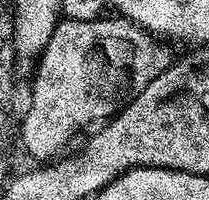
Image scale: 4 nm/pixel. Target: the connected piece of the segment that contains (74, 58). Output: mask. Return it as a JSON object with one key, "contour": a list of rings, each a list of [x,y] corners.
{"contour":[[[110,16],[98,20],[61,19],[35,61],[37,64],[36,77],[32,80],[32,101],[20,124],[20,140],[24,143],[25,150],[36,159],[33,161],[51,161],[75,132],[82,131],[87,124],[95,125],[115,116],[129,103],[131,97],[150,86],[150,82],[154,82],[158,74],[165,72],[174,63],[174,55],[172,56],[168,49],[171,47],[167,43],[154,38],[151,32],[140,28],[125,16]]]}

